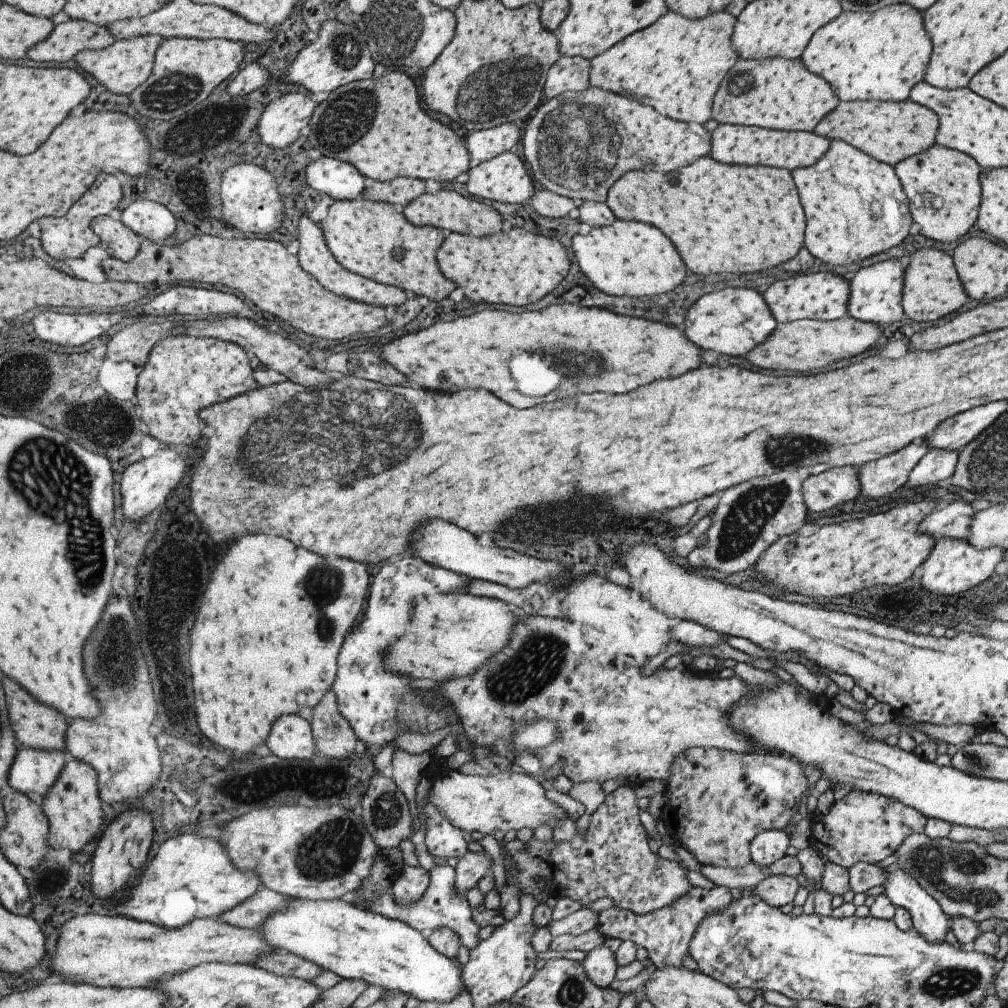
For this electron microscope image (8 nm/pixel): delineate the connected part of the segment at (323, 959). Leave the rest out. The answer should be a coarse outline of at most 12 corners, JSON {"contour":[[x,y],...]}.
{"contour":[[292,898],[260,926],[342,979],[422,1001],[469,991],[457,960],[351,899]]}

